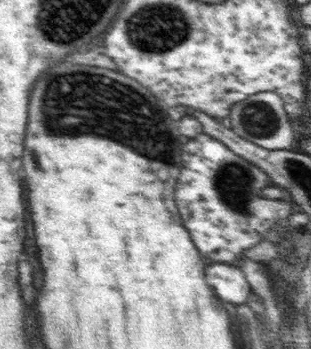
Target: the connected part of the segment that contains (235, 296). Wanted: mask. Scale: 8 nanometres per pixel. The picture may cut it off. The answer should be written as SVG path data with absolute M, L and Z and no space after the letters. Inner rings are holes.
M213 263L205 269L205 275L209 277L209 283L215 289L217 295L225 304L245 304L247 297L252 294L252 289L239 267L228 263Z

